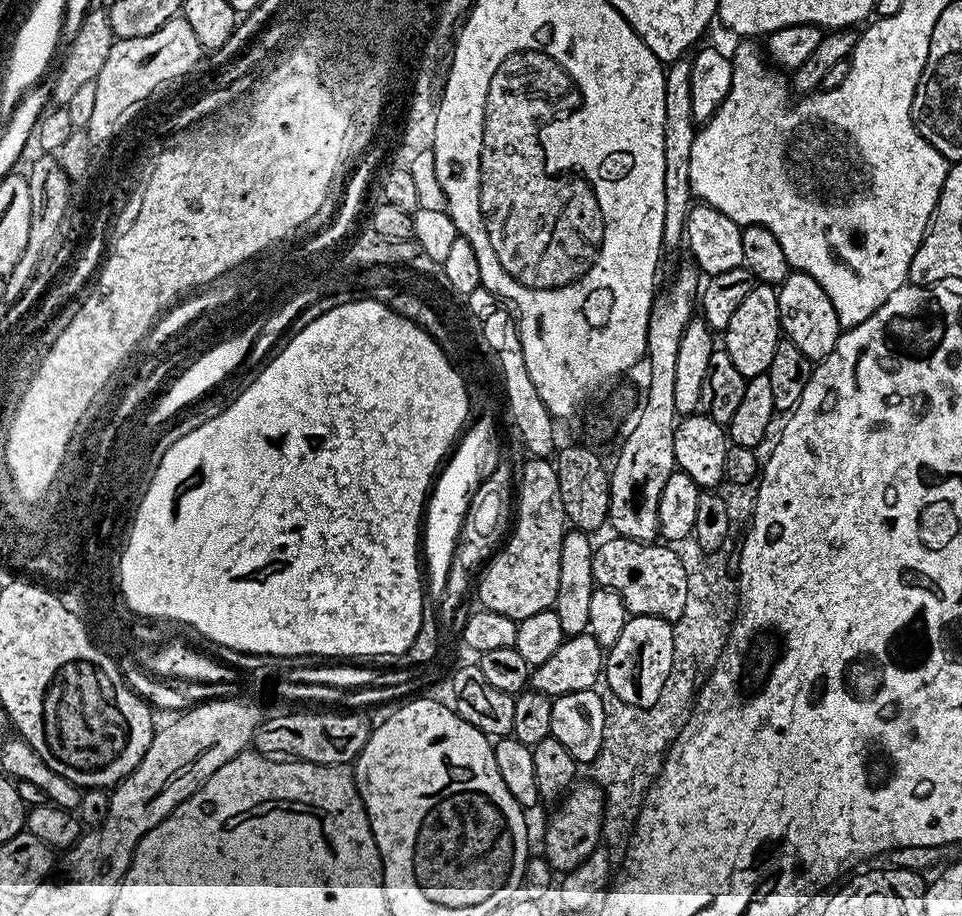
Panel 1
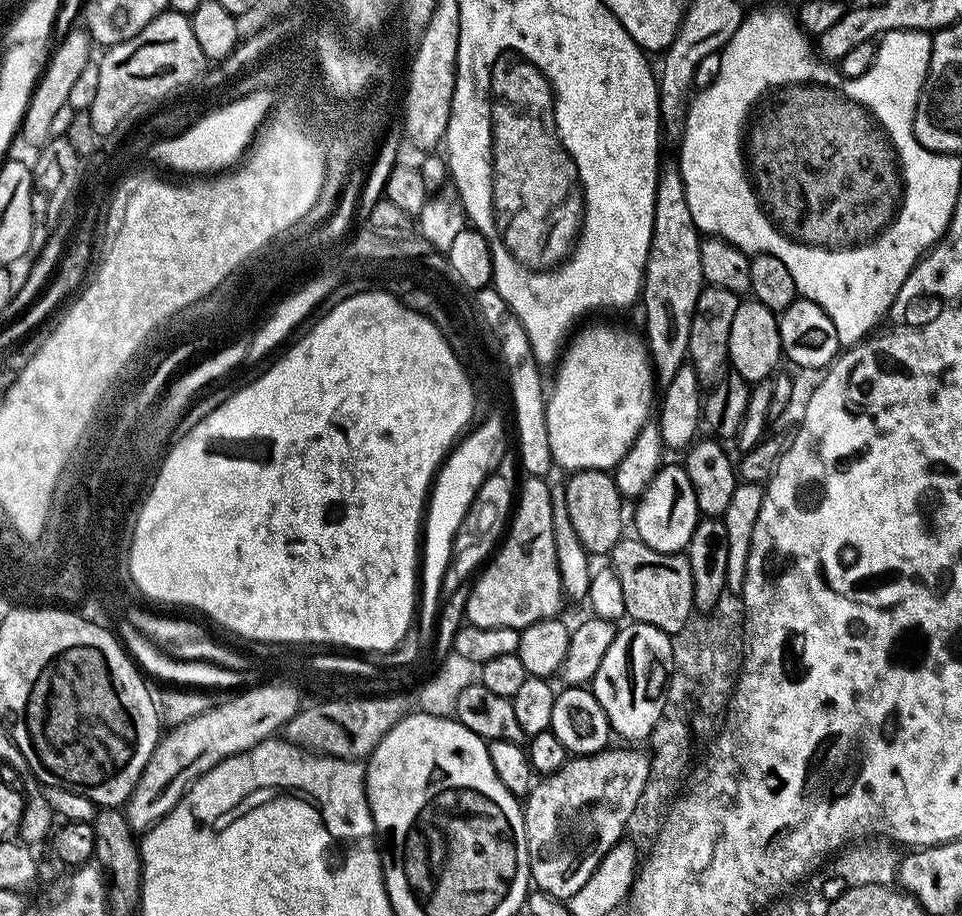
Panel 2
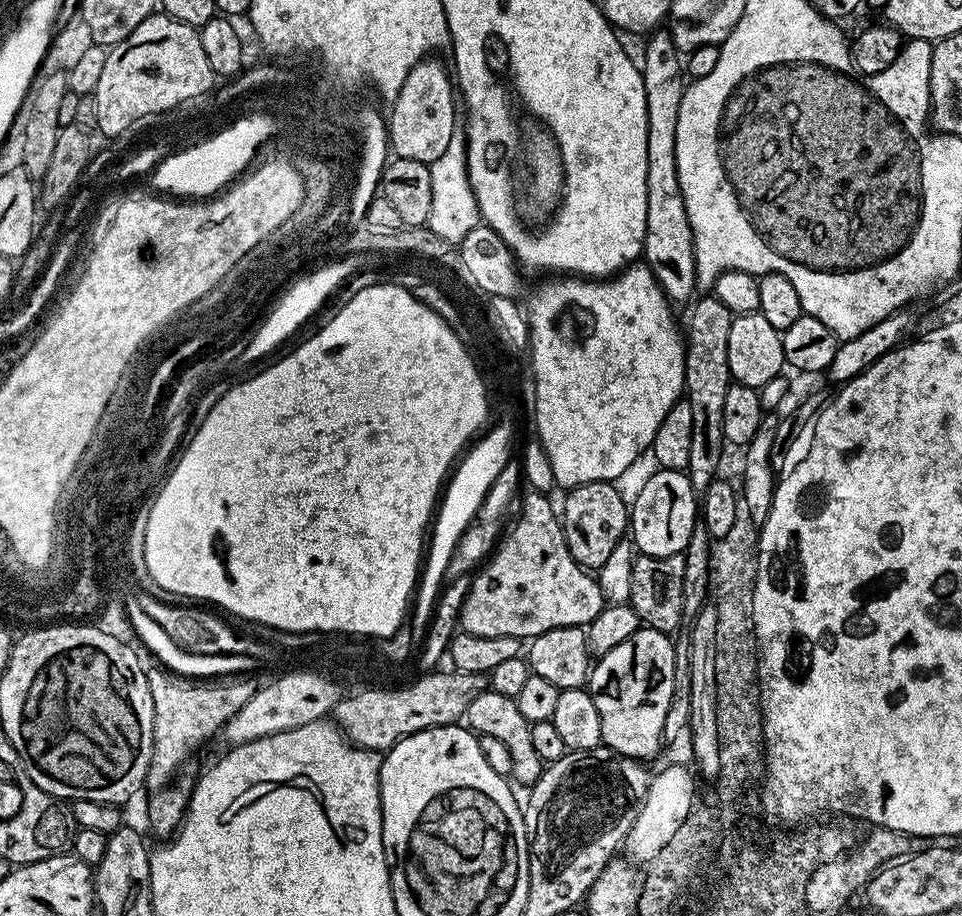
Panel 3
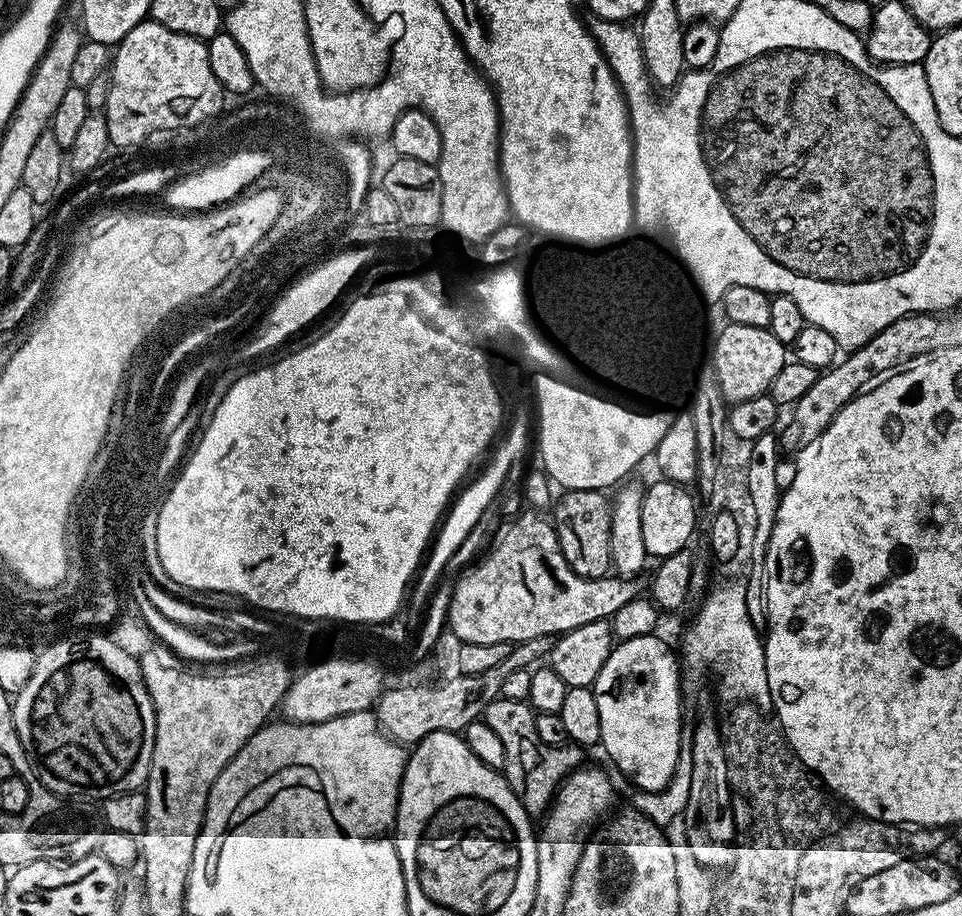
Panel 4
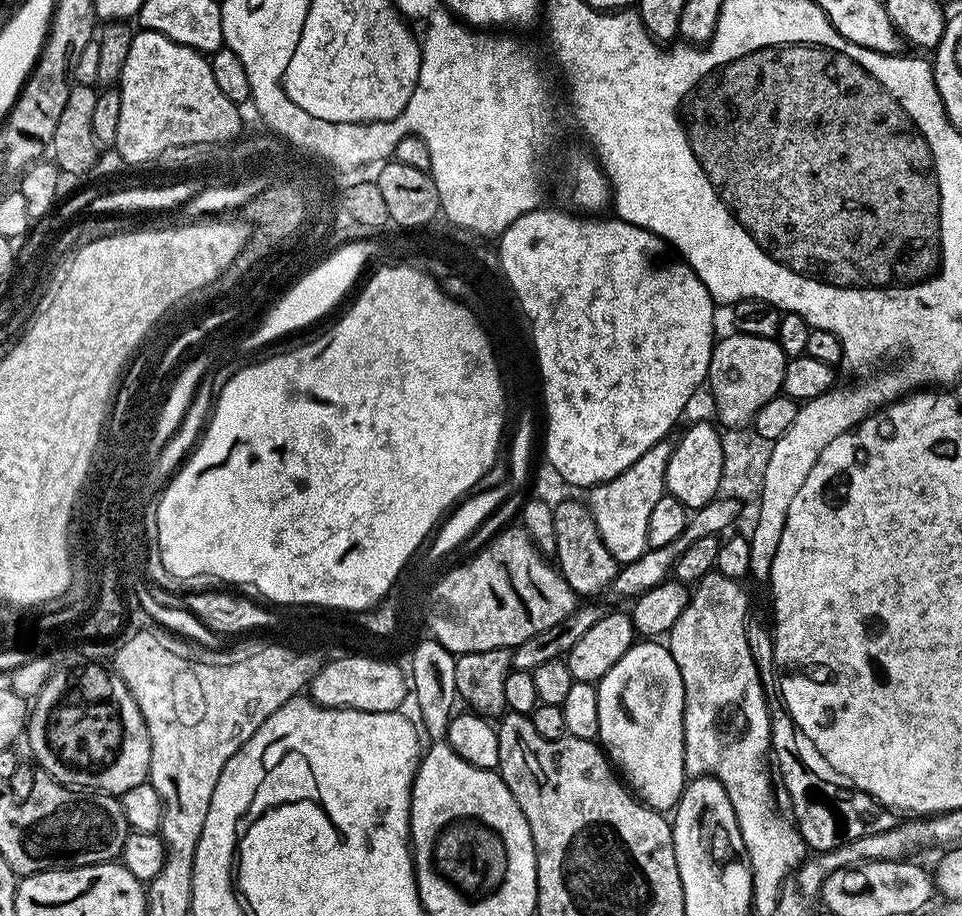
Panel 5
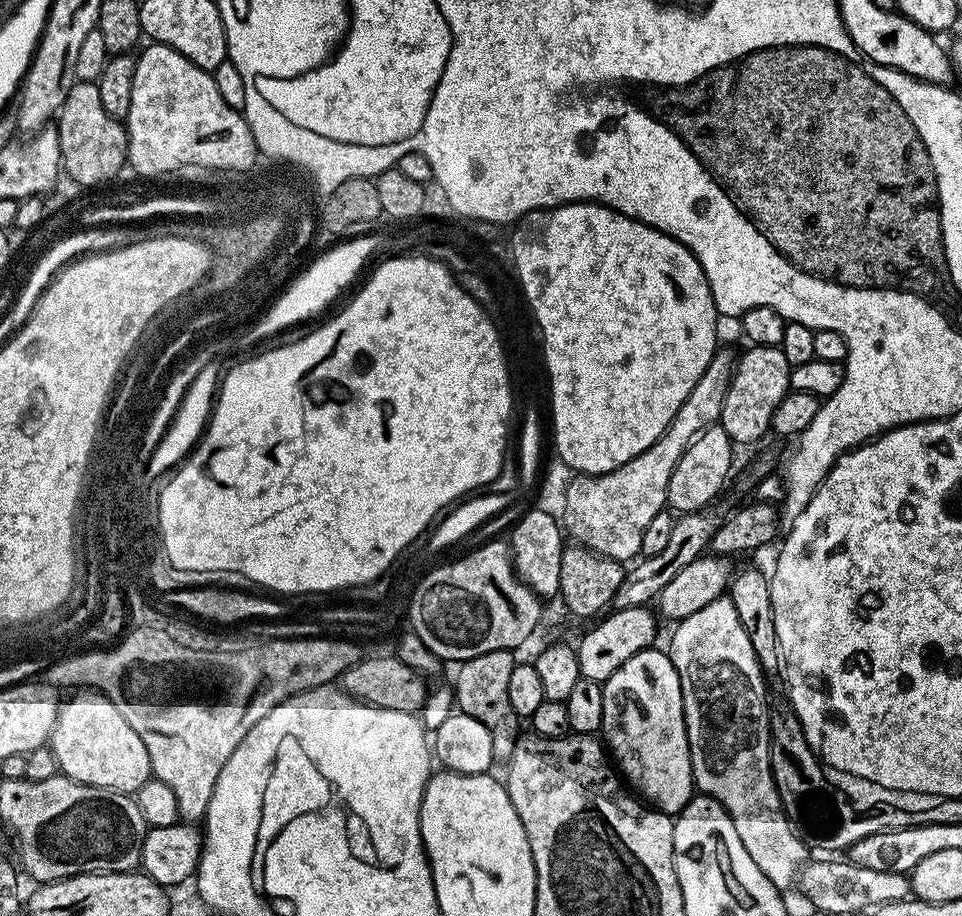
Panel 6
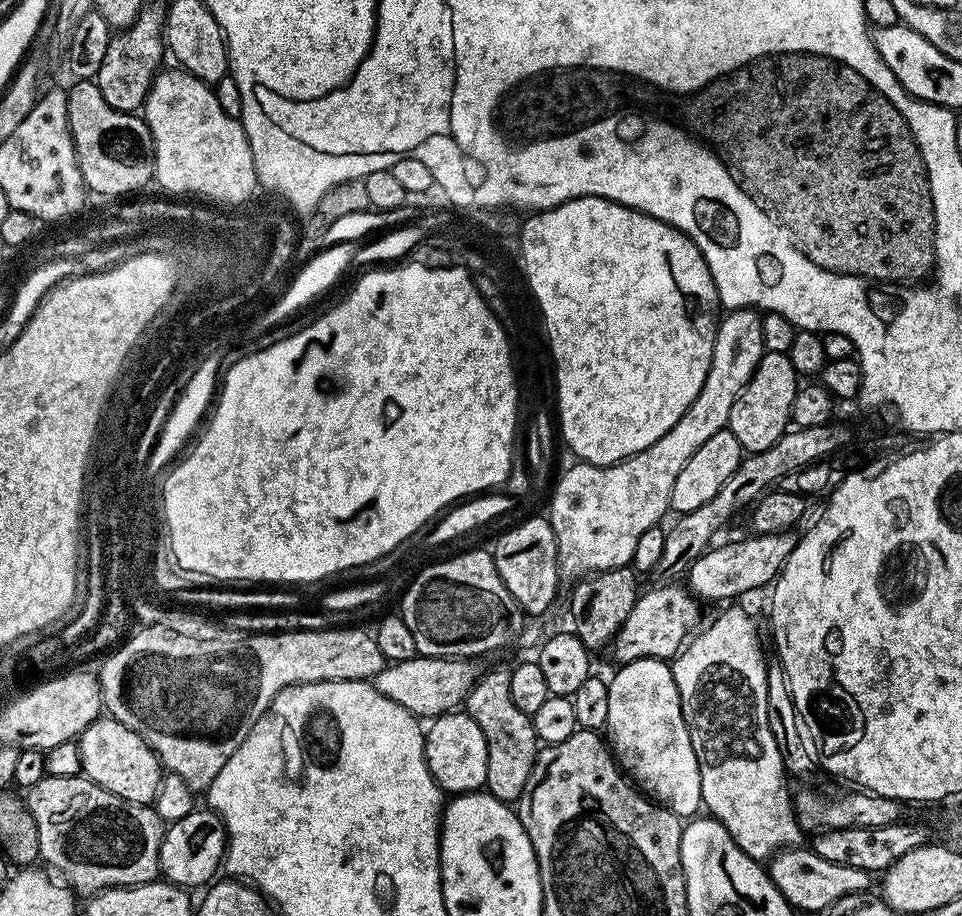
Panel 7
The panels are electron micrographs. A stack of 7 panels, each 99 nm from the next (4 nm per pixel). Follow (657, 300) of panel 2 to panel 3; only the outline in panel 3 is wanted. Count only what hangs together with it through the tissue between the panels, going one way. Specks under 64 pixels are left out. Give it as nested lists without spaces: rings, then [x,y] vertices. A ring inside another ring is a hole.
[[[667,30],[653,31],[647,40],[644,64],[642,60],[646,86],[646,234],[642,260],[669,301],[691,301],[692,291],[698,288],[694,234],[690,230],[676,162],[678,110],[686,87],[682,75],[682,53],[674,46],[672,34]]]

